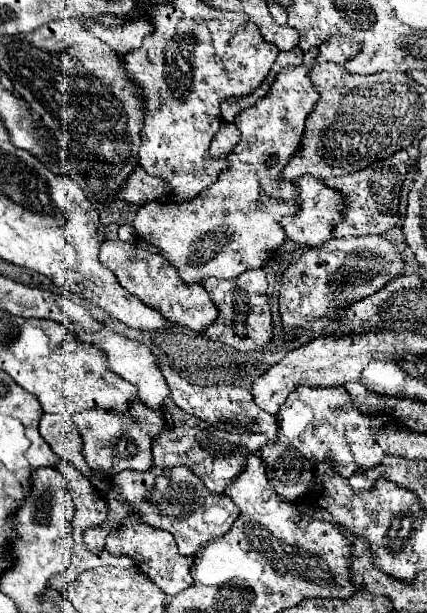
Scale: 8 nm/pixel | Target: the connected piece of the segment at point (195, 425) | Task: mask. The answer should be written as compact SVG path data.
M166 400L164 416L164 432L152 444L154 466L172 468L184 464L194 470L194 474L206 484L210 492L222 494L226 484L232 484L232 480L238 476L238 472L242 472L242 466L246 464L246 456L238 456L244 448L244 436L218 430L204 420L182 412L172 400Z

